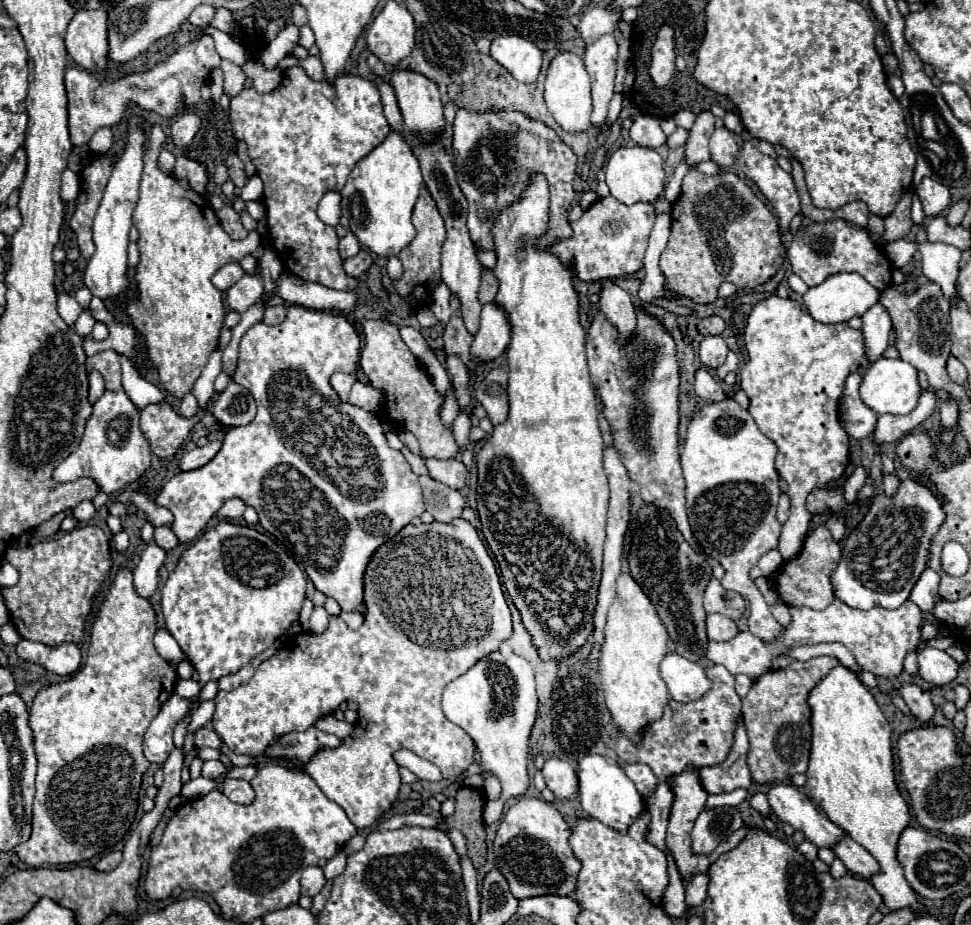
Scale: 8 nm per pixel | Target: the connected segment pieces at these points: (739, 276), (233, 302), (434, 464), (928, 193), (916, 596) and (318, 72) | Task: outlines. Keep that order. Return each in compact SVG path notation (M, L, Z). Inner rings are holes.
M689 170L681 184L681 194L671 206L671 236L659 266L665 276L665 286L677 296L689 298L695 304L713 304L721 282L733 282L737 288L757 288L777 274L783 264L785 248L779 236L779 226L769 208L759 196L735 174L719 172L705 176Z
M257 268L255 276L245 274L237 284L233 284L227 290L227 304L231 310L243 314L251 304L259 302L263 298L263 280Z
M423 458L429 470L429 476L437 482L443 482L455 490L461 490L465 486L467 470L461 460L449 458L449 460L435 460L435 458Z
M923 178L921 184L915 188L915 194L921 198L923 212L927 216L939 216L949 206L951 200L949 188L931 178Z
M927 568L921 574L921 578L915 584L915 588L911 590L909 600L915 602L923 612L927 612L927 610L931 610L941 600L941 596L939 596L937 590L939 590L939 574L935 570Z
M309 56L307 60L299 60L299 64L305 68L307 76L313 80L323 80L323 64L319 56Z

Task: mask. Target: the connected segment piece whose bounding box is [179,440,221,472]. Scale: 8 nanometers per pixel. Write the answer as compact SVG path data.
M211 440L207 446L203 448L193 448L193 450L187 450L181 460L179 460L179 470L183 472L189 472L189 470L197 470L201 466L205 466L221 448L221 442L219 440Z

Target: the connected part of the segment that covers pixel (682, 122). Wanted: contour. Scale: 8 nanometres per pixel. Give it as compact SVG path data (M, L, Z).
M679 110L679 112L675 114L675 124L681 126L681 128L685 128L685 130L689 130L689 128L693 126L693 122L695 122L695 114L693 114L693 112Z

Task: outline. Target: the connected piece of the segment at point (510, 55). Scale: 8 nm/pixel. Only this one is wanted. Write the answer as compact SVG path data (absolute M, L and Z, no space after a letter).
M499 36L491 44L491 56L519 82L535 82L541 70L541 50L521 36Z

